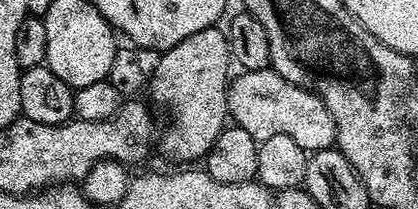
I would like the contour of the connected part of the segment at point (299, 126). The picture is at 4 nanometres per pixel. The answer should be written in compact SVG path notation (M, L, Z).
M271 67L239 71L229 81L226 106L229 119L237 127L248 130L248 134L259 142L276 134L288 134L288 138L293 138L309 154L335 147L338 139L336 122L321 98L315 92L280 78L280 74Z

